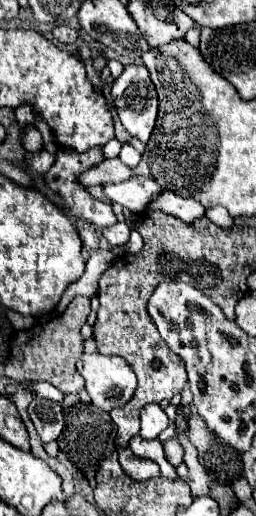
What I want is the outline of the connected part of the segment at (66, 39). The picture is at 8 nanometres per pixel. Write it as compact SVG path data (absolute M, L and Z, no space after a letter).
M58 25L58 27L54 27L52 35L54 35L60 43L64 43L64 45L74 43L74 41L78 39L78 31L72 29L72 27L66 27L66 25Z

